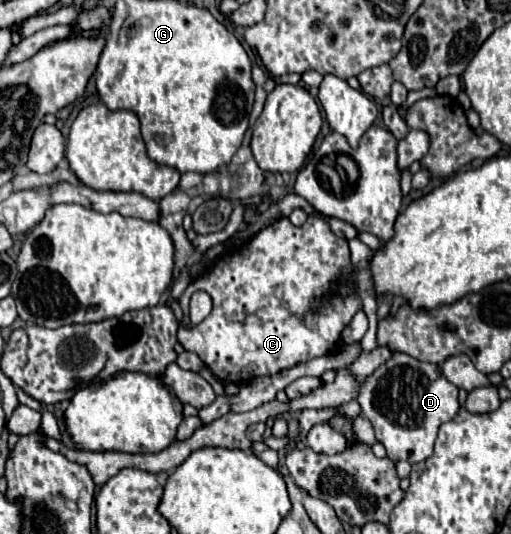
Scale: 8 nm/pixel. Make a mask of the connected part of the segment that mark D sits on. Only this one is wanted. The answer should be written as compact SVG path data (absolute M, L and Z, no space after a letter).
M395 354L363 382L357 402L373 424L377 440L387 448L387 458L417 464L433 454L439 426L457 416L457 392L459 388L447 382L437 364L421 362L407 354Z

